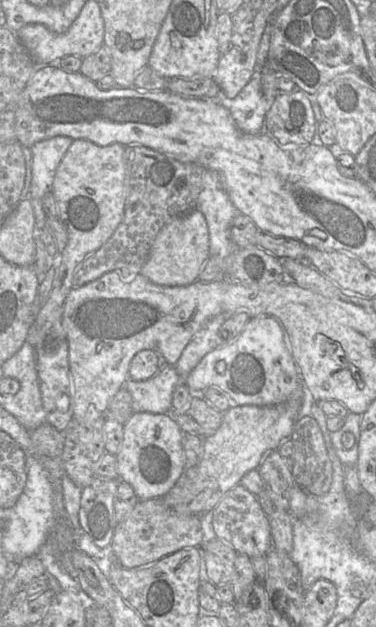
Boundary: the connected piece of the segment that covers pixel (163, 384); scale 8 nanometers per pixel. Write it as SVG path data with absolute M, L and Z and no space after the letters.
M168 367L158 375L154 375L148 380L134 381L127 378L125 387L131 394L131 407L133 412L149 412L154 414L165 414L172 409L172 395L176 386L182 382L175 367Z

